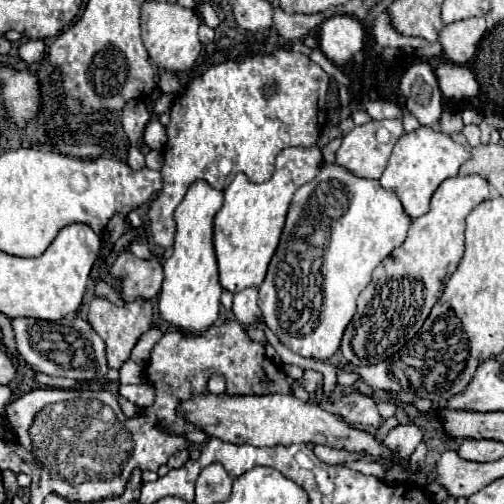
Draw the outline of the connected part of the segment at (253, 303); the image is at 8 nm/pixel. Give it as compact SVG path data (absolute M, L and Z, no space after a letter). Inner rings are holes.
M245 288L235 294L233 314L241 324L255 324L259 306L257 306L257 288Z

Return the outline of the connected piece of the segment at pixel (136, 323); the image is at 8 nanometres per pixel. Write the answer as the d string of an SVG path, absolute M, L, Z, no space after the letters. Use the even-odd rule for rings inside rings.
M93 298L89 304L89 324L99 334L99 338L105 342L107 352L107 366L119 370L131 356L131 350L135 348L137 340L151 328L153 324L153 306L149 300L137 300L131 304L125 304L123 308L113 306L109 300Z

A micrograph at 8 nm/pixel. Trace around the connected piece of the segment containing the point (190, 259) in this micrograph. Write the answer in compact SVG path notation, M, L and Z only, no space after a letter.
M195 182L189 186L181 206L175 210L177 234L173 244L173 256L163 262L165 280L159 292L159 316L185 336L201 336L219 318L219 274L213 252L213 216L223 204L223 194L213 190L207 182Z

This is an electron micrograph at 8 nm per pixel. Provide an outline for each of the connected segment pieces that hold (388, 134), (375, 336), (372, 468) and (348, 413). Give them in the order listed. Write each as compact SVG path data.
M371 120L369 124L357 126L349 134L345 134L339 150L335 152L335 164L347 168L353 176L369 178L369 180L379 180L383 170L385 170L385 166L387 166L387 160L389 160L389 154L391 154L395 142L401 136L403 136L401 120L381 120L381 122Z
M455 176L447 178L431 198L431 210L409 226L403 246L393 250L375 270L371 284L357 298L357 312L349 322L341 354L355 366L373 366L399 352L423 326L431 308L443 294L445 282L455 274L465 252L465 218L489 198L487 178Z
M365 458L363 460L355 462L346 462L341 465L347 466L348 468L351 468L355 471L359 471L367 476L375 476L381 480L383 479L385 474L385 469L382 464L375 461L367 460Z
M351 392L343 396L335 406L331 406L331 412L341 416L353 426L363 426L363 428L379 428L383 424L383 416L379 408L375 406L375 400L371 396L363 396L359 392Z

